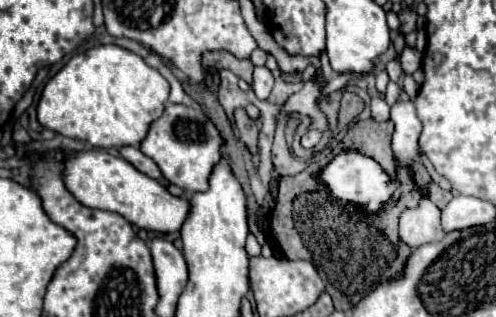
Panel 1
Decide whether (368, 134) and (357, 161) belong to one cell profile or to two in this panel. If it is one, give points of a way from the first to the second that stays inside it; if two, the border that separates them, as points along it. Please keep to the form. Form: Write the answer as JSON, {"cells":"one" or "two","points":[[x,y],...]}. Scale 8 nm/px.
{"cells":"two","points":[[345,148],[349,146],[355,147],[363,151],[363,154],[377,160],[387,172],[390,172],[392,175],[396,173]]}

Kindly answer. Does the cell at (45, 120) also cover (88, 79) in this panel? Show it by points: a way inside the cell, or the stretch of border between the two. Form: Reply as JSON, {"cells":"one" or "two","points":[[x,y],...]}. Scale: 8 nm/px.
{"cells":"one","points":[[87,82]]}

